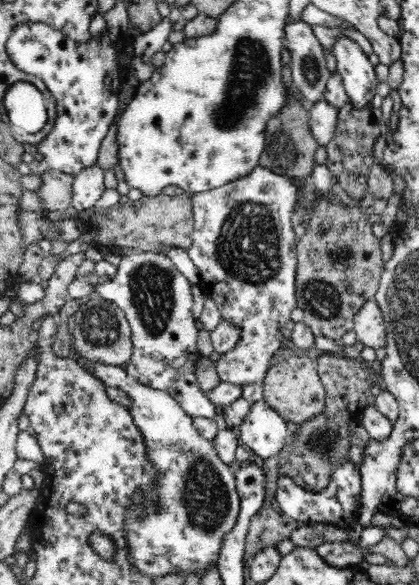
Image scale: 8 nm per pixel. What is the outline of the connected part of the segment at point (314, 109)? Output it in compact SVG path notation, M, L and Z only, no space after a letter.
M324 101L307 105L309 113L309 130L318 146L326 147L334 138L335 127L337 126L337 109L331 108Z

